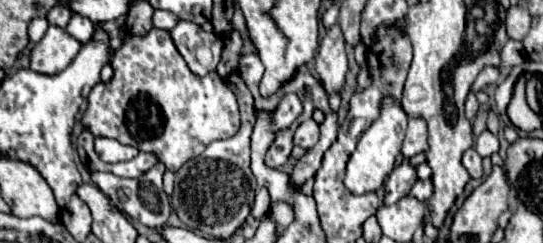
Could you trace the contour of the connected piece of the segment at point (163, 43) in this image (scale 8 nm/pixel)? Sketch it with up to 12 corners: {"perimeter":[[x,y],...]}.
{"perimeter":[[129,36],[83,128],[177,172],[239,132],[217,72]]}

